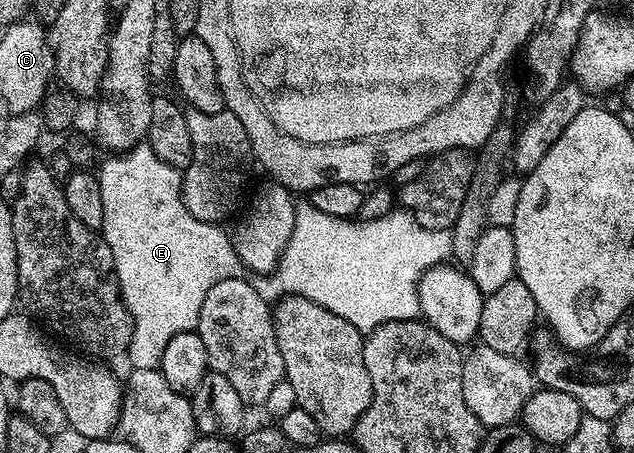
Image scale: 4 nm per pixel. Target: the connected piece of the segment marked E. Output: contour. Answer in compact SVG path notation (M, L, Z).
M139 143L127 152L107 158L108 161L97 169L101 200L105 203L101 239L109 251L113 251L119 289L133 319L133 339L125 357L136 369L158 369L161 355L165 355L165 347L169 347L169 339L173 339L173 335L192 332L198 326L201 303L205 303L209 287L221 283L221 279L240 276L239 257L228 230L226 233L218 224L189 215L183 202L180 170L169 167L169 163L161 163L147 144Z

